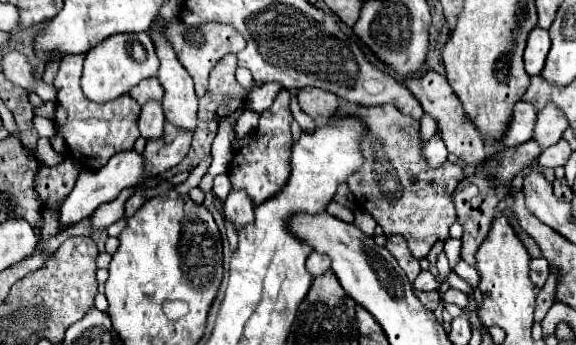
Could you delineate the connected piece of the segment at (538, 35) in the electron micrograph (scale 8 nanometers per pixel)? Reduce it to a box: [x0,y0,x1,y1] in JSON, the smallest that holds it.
[524,26,550,76]

